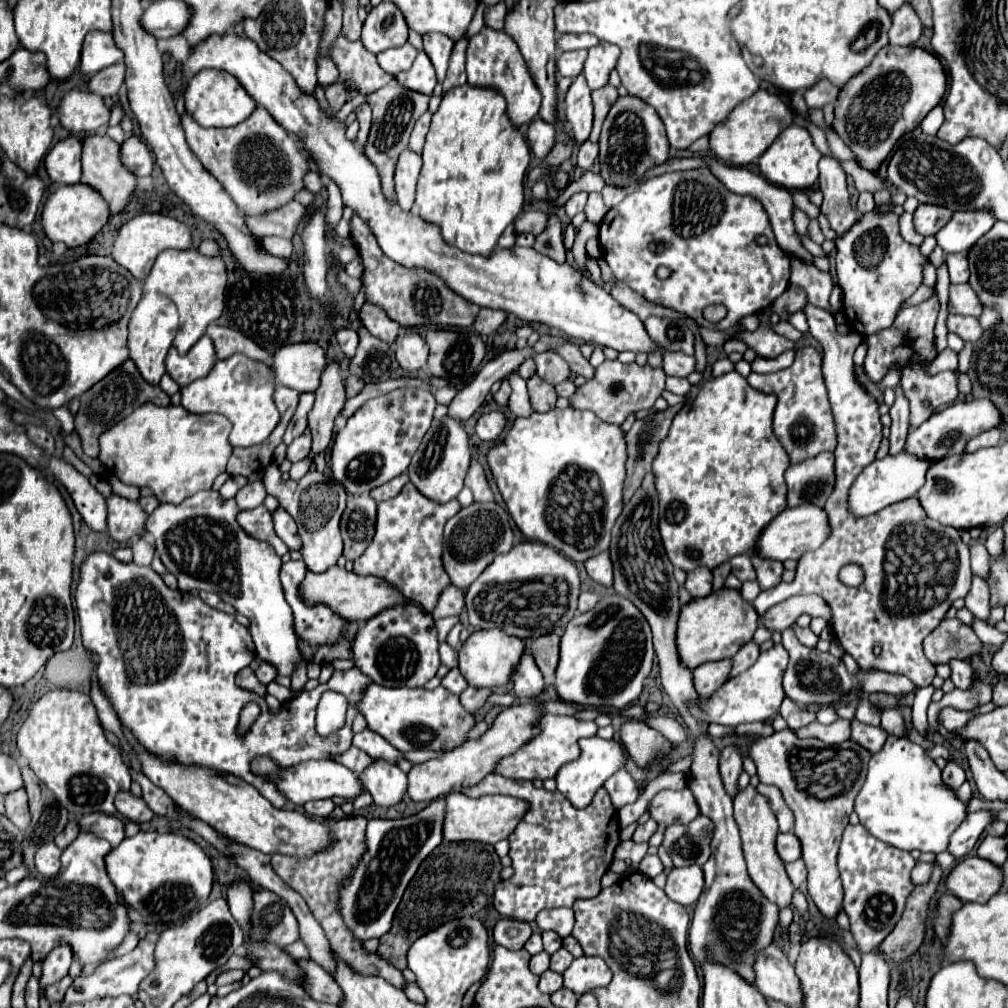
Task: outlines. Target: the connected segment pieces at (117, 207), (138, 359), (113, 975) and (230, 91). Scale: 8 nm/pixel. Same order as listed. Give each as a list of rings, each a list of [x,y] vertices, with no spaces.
[[[86,135],[82,139],[82,183],[96,189],[112,213],[120,213],[136,187],[136,175],[130,175],[120,163],[120,145],[108,135]]]
[[[144,295],[130,319],[128,349],[130,349],[130,359],[136,363],[140,375],[150,385],[158,385],[162,375],[166,373],[164,357],[166,357],[168,349],[172,347],[176,331],[178,331],[178,311],[176,311],[174,303],[170,303],[170,299],[166,299],[164,295]]]
[[[148,931],[146,937],[140,939],[136,949],[130,951],[128,955],[122,955],[122,957],[116,957],[112,961],[102,963],[98,967],[98,971],[94,971],[94,975],[90,975],[90,977],[76,977],[74,979],[74,987],[70,987],[66,991],[64,999],[78,1003],[78,1001],[90,1001],[90,999],[96,999],[96,997],[118,997],[118,995],[130,995],[132,997],[132,995],[136,995],[140,983],[156,967],[154,947],[158,943],[158,937],[160,937],[158,931]]]
[[[202,69],[190,79],[186,91],[186,113],[202,127],[234,127],[242,123],[256,109],[256,103],[246,95],[244,87],[226,71]]]

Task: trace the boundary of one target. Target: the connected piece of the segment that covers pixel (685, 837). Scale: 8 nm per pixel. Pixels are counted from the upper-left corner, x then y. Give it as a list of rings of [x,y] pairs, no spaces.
[[[698,815],[688,825],[670,825],[664,833],[662,845],[668,849],[674,867],[686,865],[704,865],[710,857],[710,839],[712,839],[710,819]]]

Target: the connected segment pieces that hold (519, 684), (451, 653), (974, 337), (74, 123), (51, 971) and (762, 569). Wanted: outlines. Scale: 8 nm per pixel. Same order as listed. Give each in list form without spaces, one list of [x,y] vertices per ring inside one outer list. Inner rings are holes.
[[[528,647],[522,653],[522,659],[514,669],[512,683],[514,683],[514,691],[518,697],[538,697],[544,691],[542,673],[538,665],[534,663],[534,657],[530,655]]]
[[[446,641],[440,643],[440,659],[442,659],[442,663],[448,665],[448,667],[454,667],[454,665],[456,665],[456,651],[454,651]]]
[[[950,315],[948,317],[948,331],[956,333],[958,337],[962,337],[962,341],[970,341],[970,343],[976,343],[984,333],[978,319],[960,317],[960,315]]]
[[[86,91],[66,93],[58,111],[62,127],[76,135],[84,131],[102,131],[110,121],[110,109],[106,107],[104,99],[96,93]]]
[[[60,943],[42,961],[42,979],[40,979],[40,983],[44,987],[48,987],[50,983],[56,983],[58,979],[62,979],[62,975],[68,973],[70,963],[72,963],[72,947],[68,943]]]
[[[752,555],[752,563],[758,573],[758,583],[762,591],[772,589],[782,581],[782,563],[770,563],[770,559],[758,559],[756,555]]]

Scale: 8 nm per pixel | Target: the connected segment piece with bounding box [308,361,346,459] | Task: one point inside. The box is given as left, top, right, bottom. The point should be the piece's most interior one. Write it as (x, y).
(330, 396)

